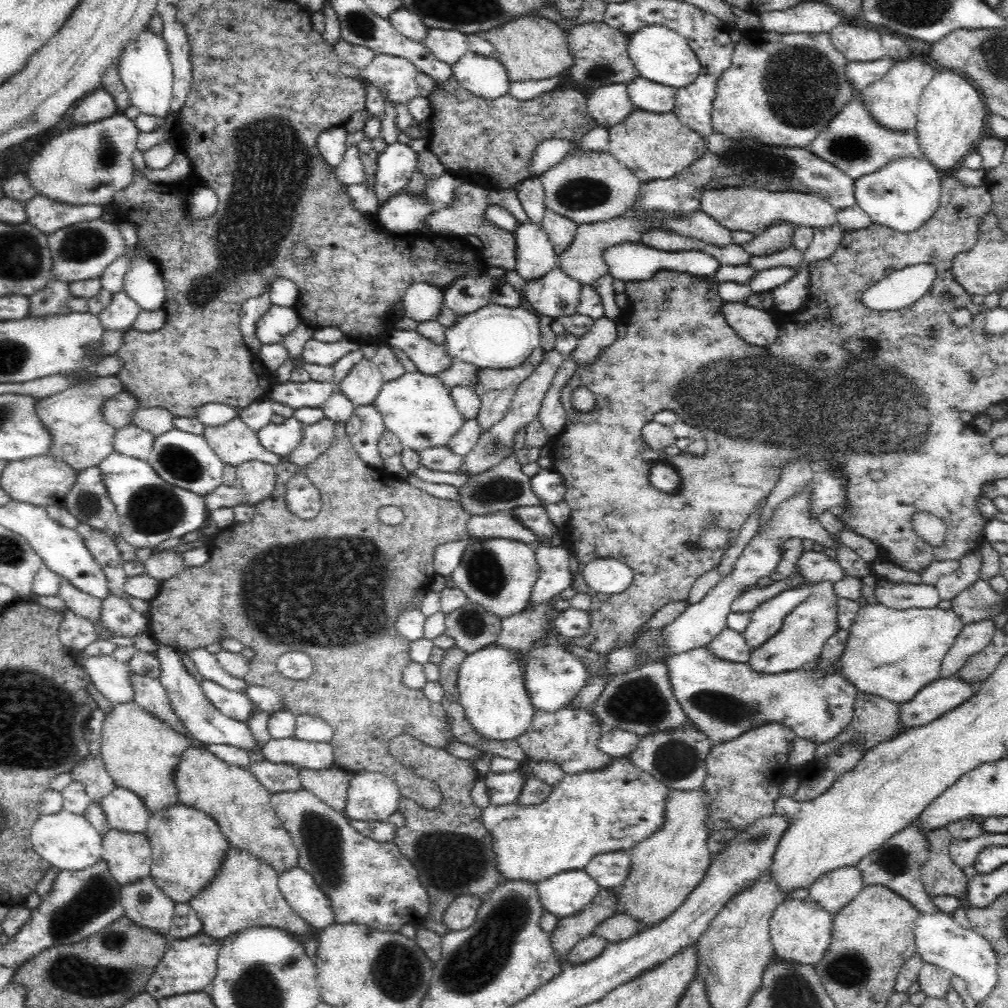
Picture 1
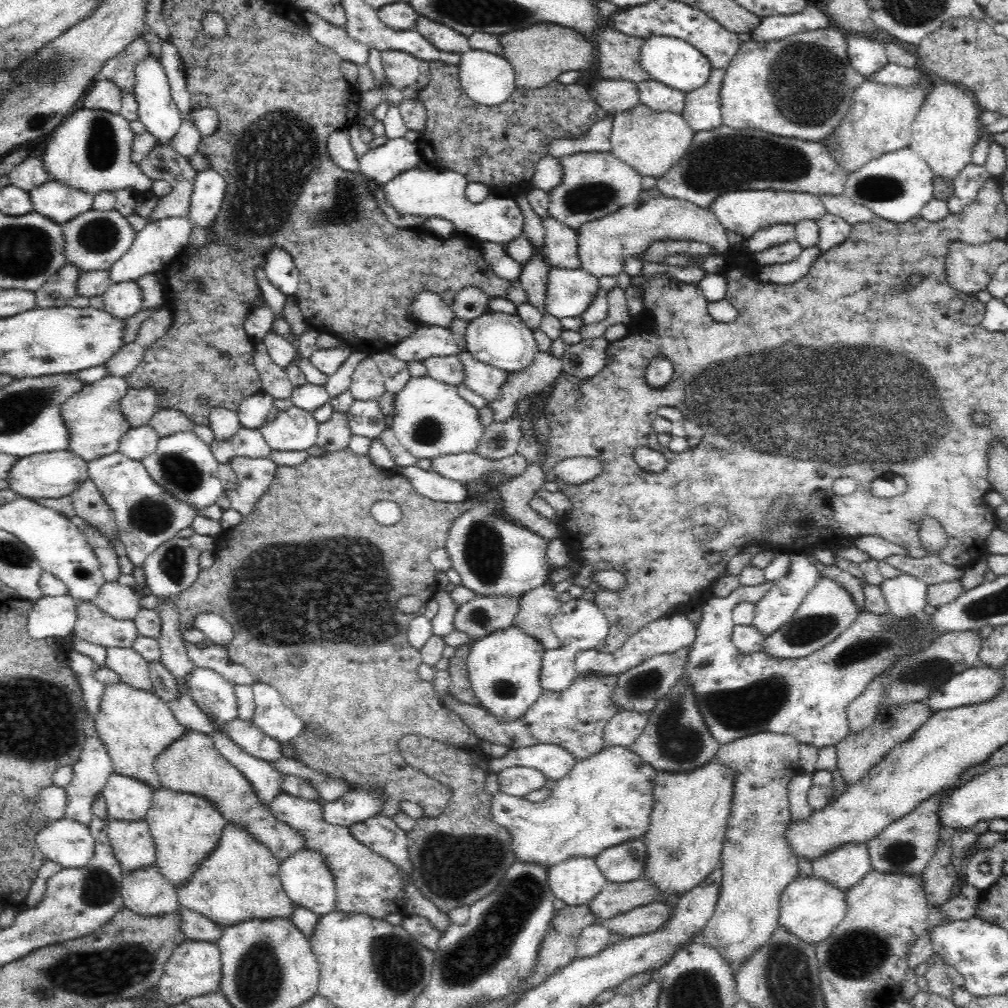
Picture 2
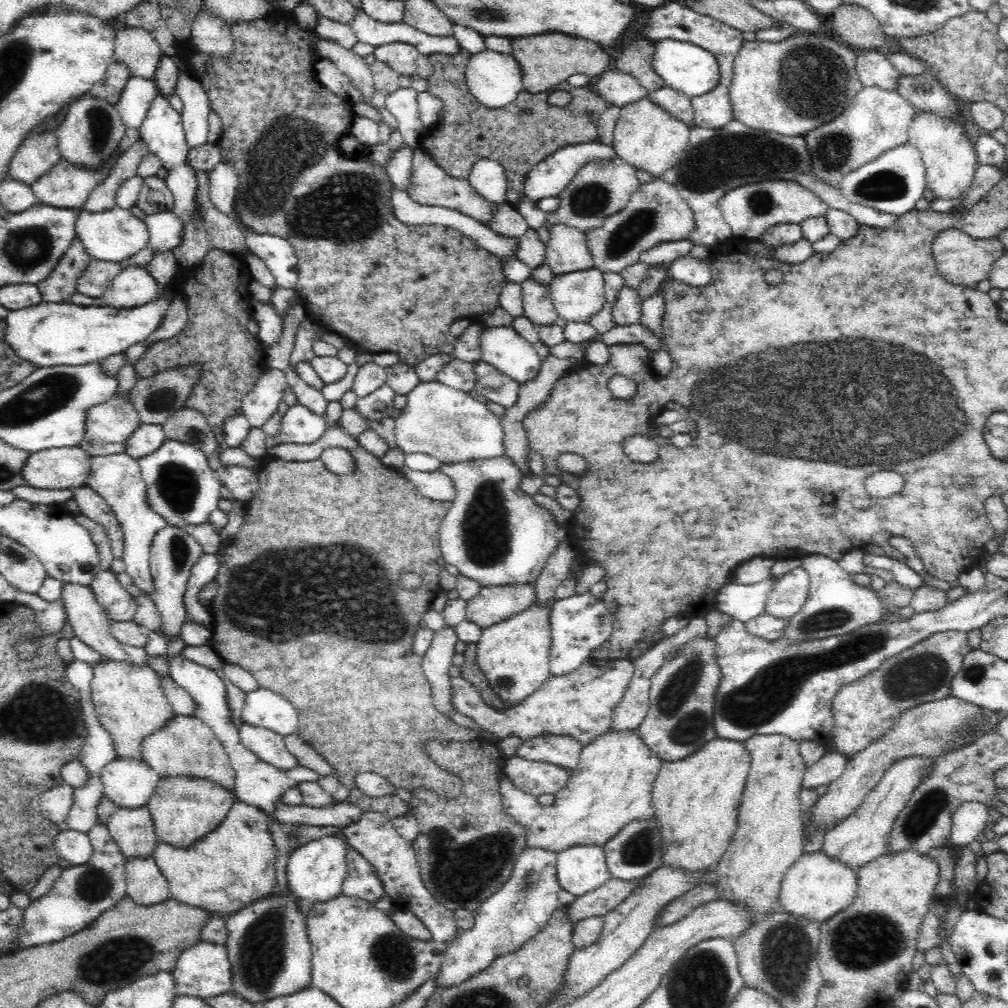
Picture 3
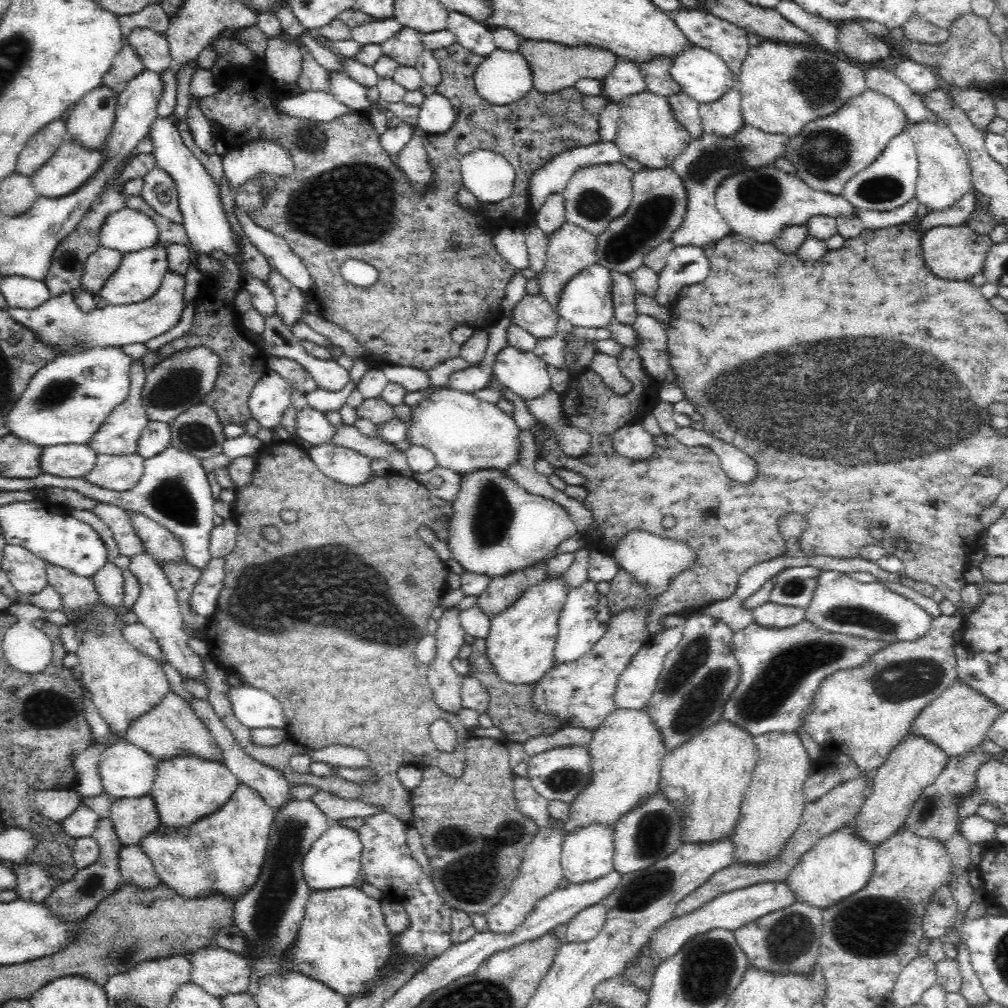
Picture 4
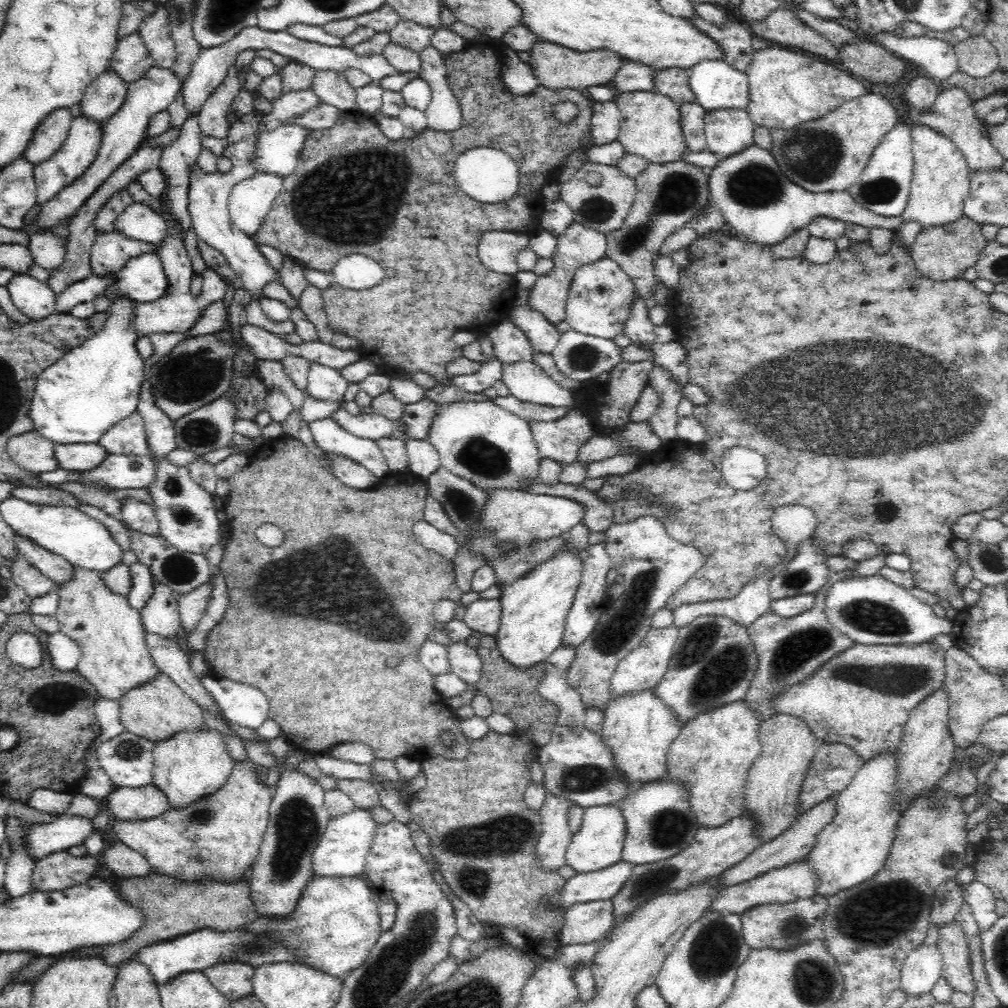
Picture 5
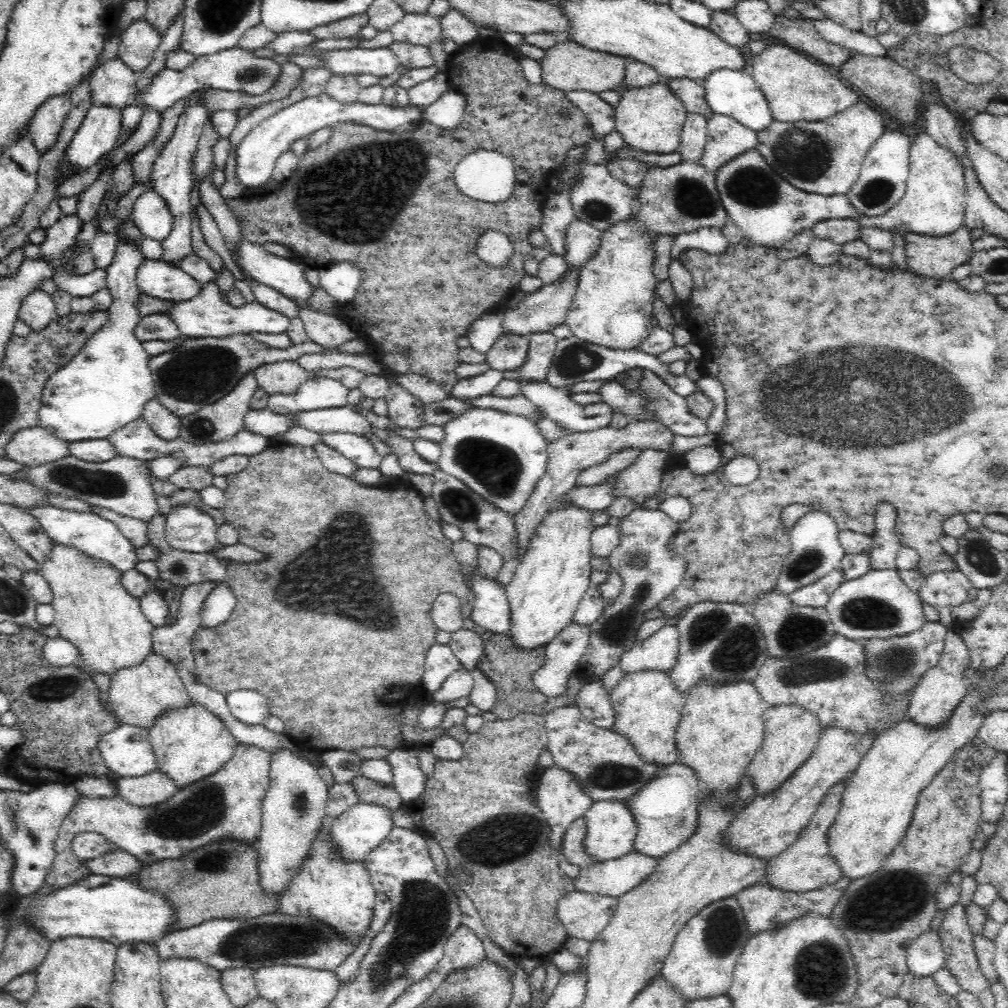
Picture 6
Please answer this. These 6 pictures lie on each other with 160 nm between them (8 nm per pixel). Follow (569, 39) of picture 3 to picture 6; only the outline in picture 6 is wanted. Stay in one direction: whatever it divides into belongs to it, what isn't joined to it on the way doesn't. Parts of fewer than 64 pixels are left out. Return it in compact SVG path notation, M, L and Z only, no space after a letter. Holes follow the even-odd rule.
M566 41L546 49L545 57L540 61L544 84L548 84L548 86L552 86L552 88L556 88L567 95L577 94L582 89L592 94L624 89L626 57L590 50L574 41Z

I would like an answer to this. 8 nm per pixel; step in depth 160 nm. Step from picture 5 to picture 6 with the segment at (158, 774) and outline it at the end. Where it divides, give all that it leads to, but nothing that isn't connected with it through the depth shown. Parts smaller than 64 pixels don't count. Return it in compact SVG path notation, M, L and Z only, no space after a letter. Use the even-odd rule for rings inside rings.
M193 700L186 706L164 710L148 732L158 768L172 778L178 789L193 784L199 778L214 775L230 760L239 744L225 722Z

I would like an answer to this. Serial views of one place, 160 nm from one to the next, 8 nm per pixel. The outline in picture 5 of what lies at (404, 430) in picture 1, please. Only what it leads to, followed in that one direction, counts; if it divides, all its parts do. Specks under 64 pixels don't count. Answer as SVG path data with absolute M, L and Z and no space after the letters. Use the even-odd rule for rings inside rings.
M458 401L439 406L428 441L439 452L441 466L486 492L518 489L539 478L540 451L530 423L490 401ZM338 406L330 414L332 420L336 421L343 430L350 432L354 437L366 438L374 441L391 437L398 434L399 424L393 423L385 416L378 413L359 413L353 415L344 407Z

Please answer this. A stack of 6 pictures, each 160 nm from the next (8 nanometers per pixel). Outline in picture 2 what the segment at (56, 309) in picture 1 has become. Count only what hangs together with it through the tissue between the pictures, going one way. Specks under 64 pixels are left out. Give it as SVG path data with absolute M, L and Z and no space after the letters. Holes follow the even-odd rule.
M67 262L35 291L37 308L63 308L77 296L77 278L81 271L75 264Z

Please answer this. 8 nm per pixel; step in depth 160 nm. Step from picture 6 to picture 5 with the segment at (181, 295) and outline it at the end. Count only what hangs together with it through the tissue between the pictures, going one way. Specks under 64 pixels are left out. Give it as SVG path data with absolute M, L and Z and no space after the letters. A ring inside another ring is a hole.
M158 252L142 253L127 260L127 263L117 274L117 281L109 284L105 294L111 302L115 297L128 297L128 299L136 301L138 304L146 304L164 298L168 294L168 289L169 282L160 257L158 257Z

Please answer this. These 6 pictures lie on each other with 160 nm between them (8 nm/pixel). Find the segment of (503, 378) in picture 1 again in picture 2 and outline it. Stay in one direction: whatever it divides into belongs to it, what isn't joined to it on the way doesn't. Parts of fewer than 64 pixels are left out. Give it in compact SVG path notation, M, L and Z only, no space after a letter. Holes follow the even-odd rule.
M538 351L530 367L512 372L502 385L496 400L489 405L493 420L505 423L514 416L520 401L538 395L564 373L562 359L549 352Z

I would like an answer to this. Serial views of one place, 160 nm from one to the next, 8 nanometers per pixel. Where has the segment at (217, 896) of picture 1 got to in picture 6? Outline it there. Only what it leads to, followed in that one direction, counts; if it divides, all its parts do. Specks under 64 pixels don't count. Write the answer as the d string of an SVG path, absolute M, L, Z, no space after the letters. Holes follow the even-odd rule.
M238 744L230 760L218 768L214 775L210 774L199 778L189 786L180 788L169 800L162 804L150 807L134 806L126 803L122 796L109 798L88 799L88 796L79 794L77 802L72 806L70 813L64 817L62 826L58 831L58 838L54 844L55 857L51 871L46 875L45 884L56 889L64 888L69 884L88 876L88 867L82 864L73 851L72 842L78 834L93 832L102 834L108 841L112 841L119 850L128 851L139 861L155 863L164 859L176 859L196 848L221 840L234 839L252 845L259 836L262 822L262 802L269 788L269 772L271 765L271 752L251 744Z

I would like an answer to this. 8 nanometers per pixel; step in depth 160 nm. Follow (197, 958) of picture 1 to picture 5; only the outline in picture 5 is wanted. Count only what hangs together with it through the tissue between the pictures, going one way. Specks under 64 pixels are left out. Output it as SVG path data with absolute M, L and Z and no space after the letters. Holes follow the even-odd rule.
M230 961L205 968L208 980L230 1001L235 1001L253 994L253 974L255 968Z

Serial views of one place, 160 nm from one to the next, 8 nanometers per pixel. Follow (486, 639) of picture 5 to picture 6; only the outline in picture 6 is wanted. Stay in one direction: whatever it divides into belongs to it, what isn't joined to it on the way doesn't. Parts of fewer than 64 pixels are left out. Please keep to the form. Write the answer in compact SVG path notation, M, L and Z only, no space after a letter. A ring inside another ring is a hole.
M494 633L485 640L482 656L478 658L477 666L497 688L497 697L491 710L500 720L514 718L520 713L534 713L540 716L550 714L554 709L575 703L577 694L585 684L582 675L577 671L569 674L566 680L566 690L560 696L544 696L533 683L533 674L544 664L546 644L536 646L532 650L519 648L514 639L507 634Z

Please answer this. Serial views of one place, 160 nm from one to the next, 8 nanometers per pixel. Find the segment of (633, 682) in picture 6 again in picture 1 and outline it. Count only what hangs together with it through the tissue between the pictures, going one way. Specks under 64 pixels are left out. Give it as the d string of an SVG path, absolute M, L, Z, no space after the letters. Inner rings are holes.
M612 756L598 771L565 775L541 804L524 806L518 802L490 804L482 811L483 825L494 842L497 869L503 879L529 880L539 883L564 870L582 870L596 855L612 851L631 851L665 822L668 788L652 775L634 766L628 756Z

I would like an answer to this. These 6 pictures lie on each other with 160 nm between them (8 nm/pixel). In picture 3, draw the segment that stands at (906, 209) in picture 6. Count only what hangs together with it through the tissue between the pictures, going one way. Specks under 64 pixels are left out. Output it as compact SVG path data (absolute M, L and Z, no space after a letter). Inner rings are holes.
M920 112L913 118L907 135L908 143L920 153L925 170L924 188L932 191L932 198L949 201L962 196L978 165L976 151L972 149L962 125L950 117Z

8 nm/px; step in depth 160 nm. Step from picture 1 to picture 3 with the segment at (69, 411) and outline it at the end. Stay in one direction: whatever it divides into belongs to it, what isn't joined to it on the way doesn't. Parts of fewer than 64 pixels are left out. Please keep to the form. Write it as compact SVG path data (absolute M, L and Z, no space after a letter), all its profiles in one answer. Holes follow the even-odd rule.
M127 363L122 366L116 376L119 384L117 393L105 403L88 409L85 414L86 434L84 434L84 440L79 446L92 457L124 453L130 436L133 436L141 425L138 412L130 402L129 395L139 379L138 375L136 375L136 364Z

